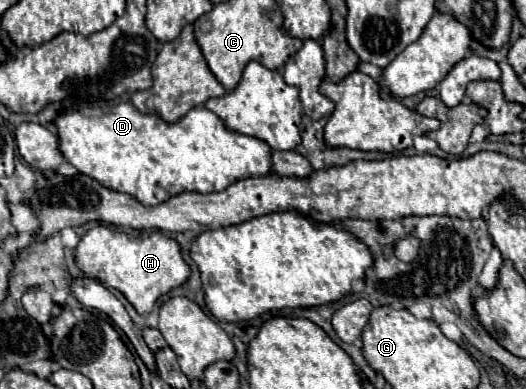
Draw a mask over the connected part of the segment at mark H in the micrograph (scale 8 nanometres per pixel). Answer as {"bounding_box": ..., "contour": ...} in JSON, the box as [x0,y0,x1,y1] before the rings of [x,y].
{"bounding_box":[75,226,191,314],"contour":[[[95,226],[91,228],[75,248],[75,262],[77,268],[93,278],[99,280],[107,288],[119,290],[139,314],[149,314],[159,300],[159,296],[167,294],[171,288],[181,286],[191,270],[181,258],[179,244],[161,232],[113,232],[109,226]]]}

